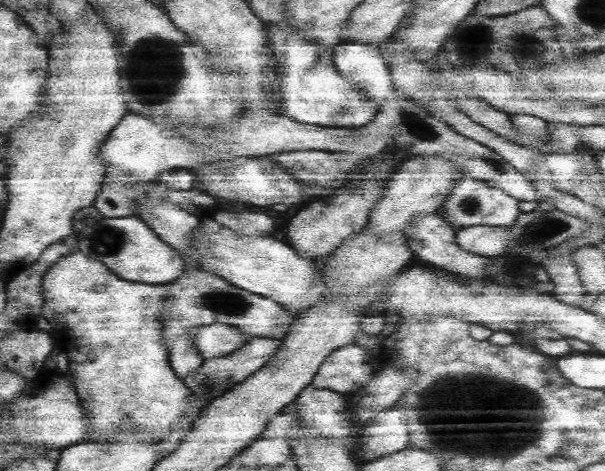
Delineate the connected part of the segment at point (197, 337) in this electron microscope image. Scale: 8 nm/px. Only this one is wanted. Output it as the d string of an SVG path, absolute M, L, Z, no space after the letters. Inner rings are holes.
M224 323L202 325L192 339L195 348L205 359L232 353L247 343L237 327Z

